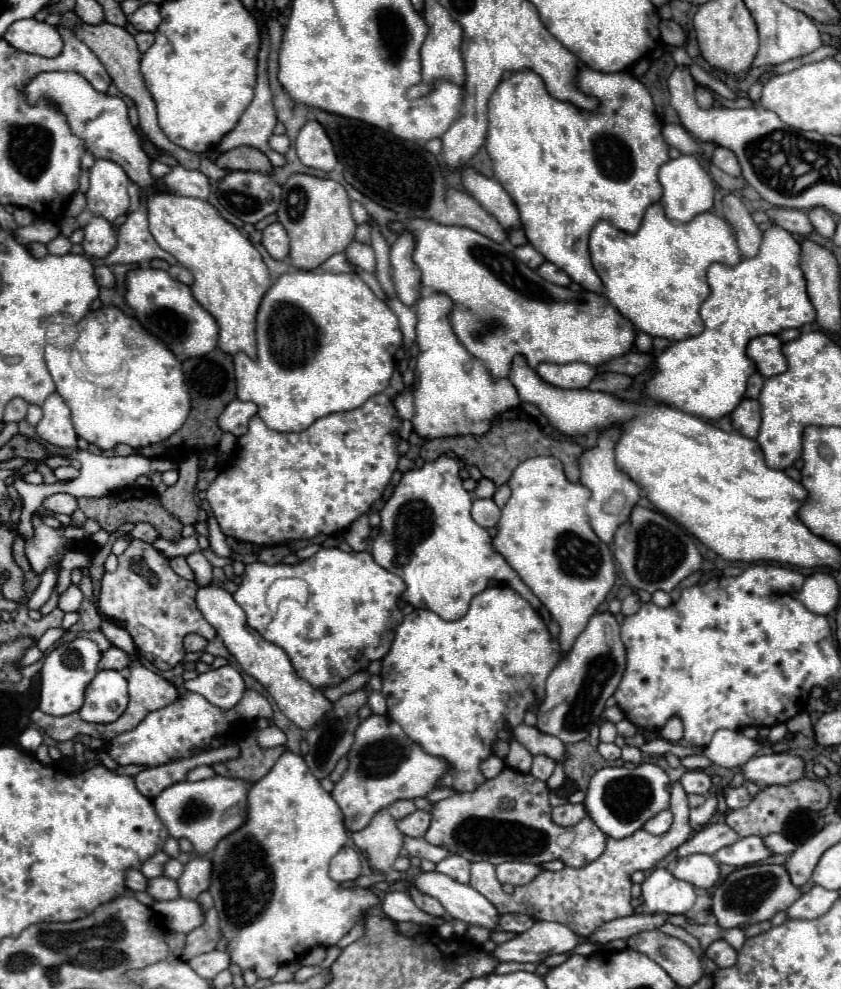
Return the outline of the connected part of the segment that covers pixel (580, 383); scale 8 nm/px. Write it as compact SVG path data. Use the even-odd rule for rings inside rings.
M571 362L571 364L539 364L535 368L539 378L555 388L575 390L587 388L591 378L595 376L595 368L585 362Z

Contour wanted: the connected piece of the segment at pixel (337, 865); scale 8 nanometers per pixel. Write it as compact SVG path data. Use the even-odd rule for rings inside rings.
M341 848L339 854L331 860L329 876L335 882L351 882L361 876L361 858L353 848Z

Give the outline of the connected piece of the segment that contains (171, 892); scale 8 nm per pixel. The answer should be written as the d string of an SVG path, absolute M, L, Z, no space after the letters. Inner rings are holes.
M159 876L159 878L149 880L147 894L153 896L155 900L177 900L181 896L177 880L171 880L167 876Z

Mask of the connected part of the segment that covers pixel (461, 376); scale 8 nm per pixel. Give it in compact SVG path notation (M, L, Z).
M445 294L423 296L417 306L417 366L413 386L403 388L393 398L395 412L401 420L409 420L413 430L425 438L449 438L449 436L485 436L493 422L509 408L519 406L519 394L507 378L495 378L481 360L469 354L455 338L447 314L451 300Z

